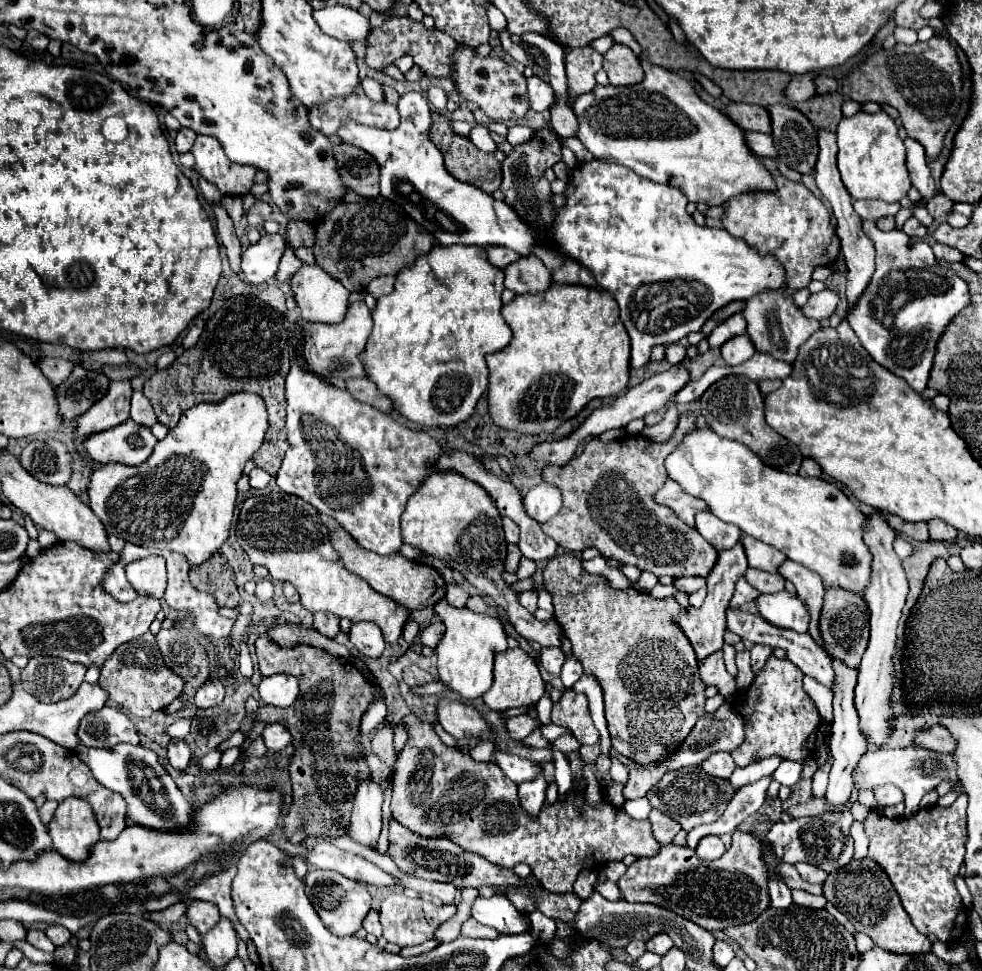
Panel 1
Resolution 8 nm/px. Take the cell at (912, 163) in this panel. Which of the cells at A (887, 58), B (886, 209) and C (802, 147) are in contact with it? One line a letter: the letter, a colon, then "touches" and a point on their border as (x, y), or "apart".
A: touches (920, 145)
B: apart
C: apart

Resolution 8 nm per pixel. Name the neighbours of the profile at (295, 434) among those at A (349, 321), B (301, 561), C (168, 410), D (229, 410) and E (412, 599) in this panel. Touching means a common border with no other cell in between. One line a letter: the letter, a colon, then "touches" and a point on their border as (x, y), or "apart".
A: touches (315, 373)
B: touches (301, 500)
C: touches (285, 413)
D: apart
E: touches (365, 549)

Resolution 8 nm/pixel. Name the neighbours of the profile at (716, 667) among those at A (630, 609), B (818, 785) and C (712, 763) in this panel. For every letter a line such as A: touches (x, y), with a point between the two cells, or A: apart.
A: touches (700, 675)
B: apart
C: apart

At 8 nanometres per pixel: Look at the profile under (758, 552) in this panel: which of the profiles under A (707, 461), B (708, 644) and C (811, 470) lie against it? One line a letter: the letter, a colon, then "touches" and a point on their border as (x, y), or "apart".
A: touches (765, 542)
B: touches (745, 553)
C: apart

